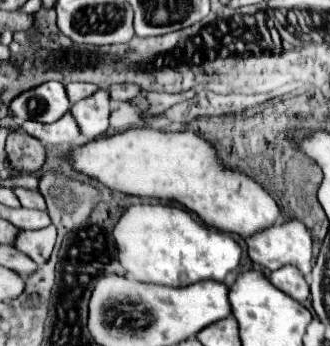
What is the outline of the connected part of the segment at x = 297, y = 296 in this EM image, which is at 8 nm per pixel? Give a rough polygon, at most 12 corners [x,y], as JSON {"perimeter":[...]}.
{"perimeter":[[293,265],[273,271],[269,281],[303,303],[309,297],[303,273]]}

